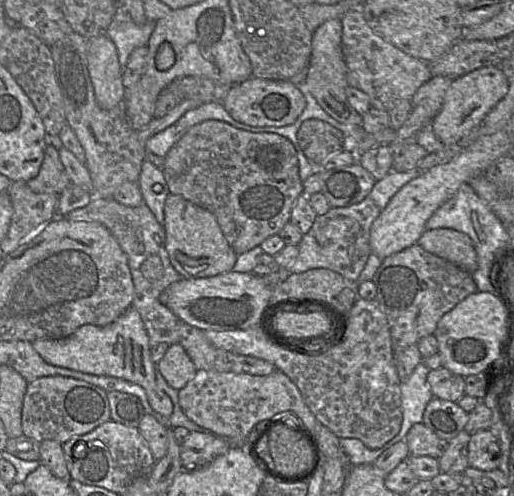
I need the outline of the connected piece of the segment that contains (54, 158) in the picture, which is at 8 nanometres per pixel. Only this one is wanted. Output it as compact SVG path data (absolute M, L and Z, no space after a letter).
M48 142L38 175L27 181L26 185L35 193L60 195L69 183L58 150Z

